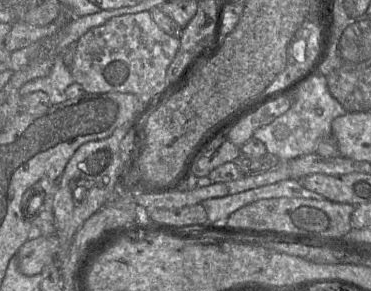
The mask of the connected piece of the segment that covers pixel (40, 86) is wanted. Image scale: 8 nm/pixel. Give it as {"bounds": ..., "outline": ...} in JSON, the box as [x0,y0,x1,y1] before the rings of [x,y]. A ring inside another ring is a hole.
{"bounds":[21,53,75,106],"outline":[[[63,53],[56,55],[50,73],[41,78],[36,78],[25,83],[21,89],[22,97],[35,91],[45,92],[50,99],[51,106],[66,101],[65,89],[75,80],[64,62]]]}

